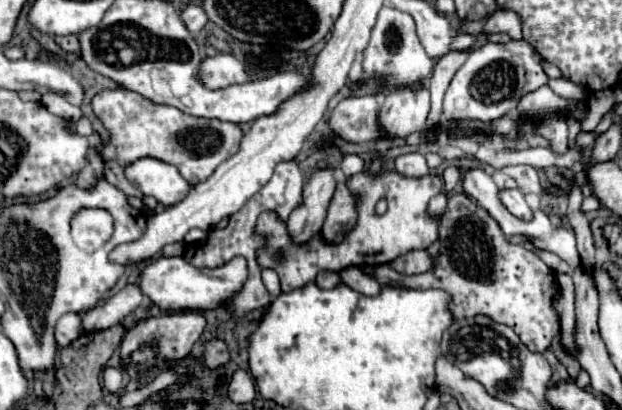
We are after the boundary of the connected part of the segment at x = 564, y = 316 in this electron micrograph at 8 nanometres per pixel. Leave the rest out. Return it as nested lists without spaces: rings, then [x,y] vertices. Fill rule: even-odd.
[[[557,275],[559,297],[555,301],[555,309],[561,317],[561,337],[563,345],[571,351],[571,331],[575,329],[575,289],[573,279],[569,275]]]

